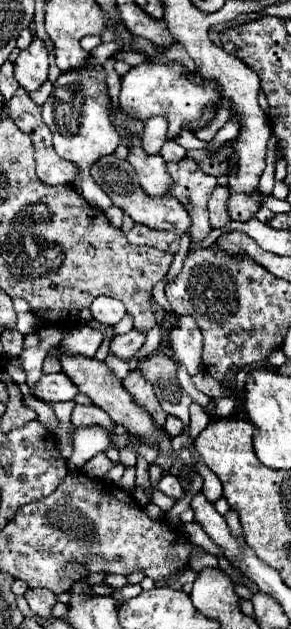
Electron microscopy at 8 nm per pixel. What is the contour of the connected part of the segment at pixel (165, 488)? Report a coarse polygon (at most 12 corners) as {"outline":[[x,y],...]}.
{"outline":[[162,474],[158,486],[162,494],[180,500],[186,490],[178,476]]}

